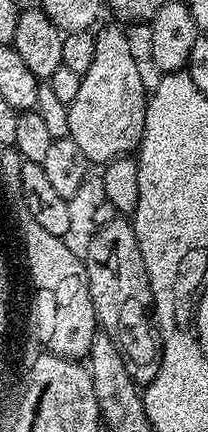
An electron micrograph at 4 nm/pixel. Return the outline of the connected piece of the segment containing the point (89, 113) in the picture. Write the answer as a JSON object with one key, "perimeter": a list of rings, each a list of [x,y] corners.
{"perimeter":[[[103,27],[95,35],[95,61],[91,61],[91,69],[81,76],[75,101],[67,104],[69,137],[79,145],[79,149],[83,149],[88,162],[93,165],[112,163],[140,148],[147,102],[145,79],[124,29]]]}

